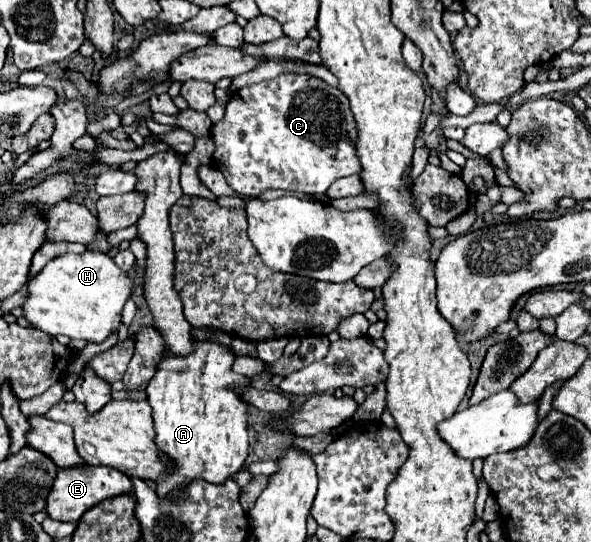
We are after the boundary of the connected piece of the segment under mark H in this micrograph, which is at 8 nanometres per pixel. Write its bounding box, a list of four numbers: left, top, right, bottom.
[24,251,134,343]

